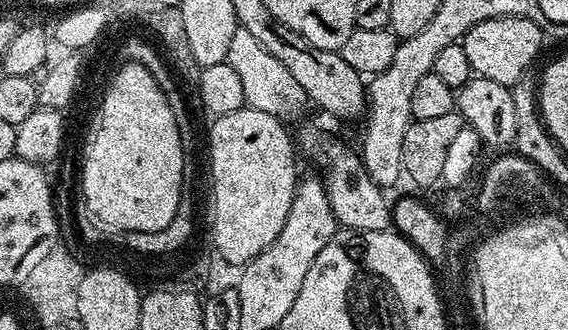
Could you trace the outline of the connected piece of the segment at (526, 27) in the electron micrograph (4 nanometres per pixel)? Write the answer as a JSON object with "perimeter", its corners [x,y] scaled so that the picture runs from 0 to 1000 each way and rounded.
{"perimeter":[[[889,48],[850,61],[827,82],[815,106],[812,136],[819,145],[819,170],[826,170],[831,215],[854,242],[875,242],[875,255],[905,264],[917,242],[924,206],[951,173],[949,148],[956,139],[960,91],[938,61]]]}

